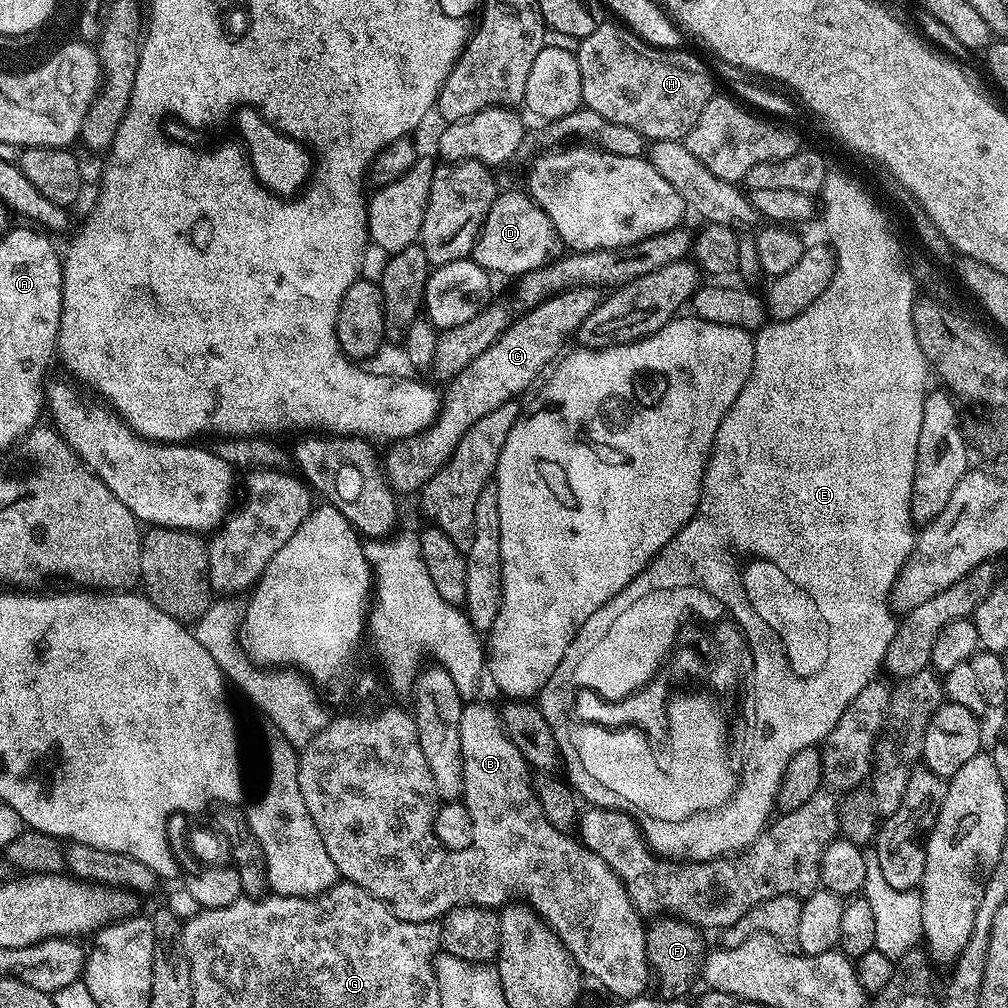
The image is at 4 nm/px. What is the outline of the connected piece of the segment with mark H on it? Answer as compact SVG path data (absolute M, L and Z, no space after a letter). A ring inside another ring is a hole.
M605 22L594 34L579 41L575 51L582 73L583 107L638 130L645 141L683 141L698 122L702 106L714 94L708 68L687 50L668 51L656 48L638 37L620 22Z

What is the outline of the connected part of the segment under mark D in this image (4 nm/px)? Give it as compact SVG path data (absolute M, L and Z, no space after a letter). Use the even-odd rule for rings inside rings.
M501 191L484 219L484 225L472 248L471 259L489 274L496 272L500 276L525 276L530 270L538 270L544 264L550 264L562 252L562 241L554 230L554 222L532 200L527 191Z

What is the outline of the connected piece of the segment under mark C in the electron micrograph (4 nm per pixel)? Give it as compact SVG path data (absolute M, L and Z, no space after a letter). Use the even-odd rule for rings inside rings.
M599 287L571 288L527 309L521 320L513 319L503 334L489 348L482 350L482 354L478 354L466 370L452 377L447 385L448 394L443 395L442 409L436 423L425 432L391 445L392 453L388 460L386 458L386 473L395 491L400 494L419 493L428 479L448 461L450 454L454 454L462 434L466 434L478 418L490 414L490 410L498 410L498 406L506 402L520 398L539 378L540 371L544 367L547 369L565 351L564 343L575 337L582 322L586 322L589 314L600 305L601 299Z

